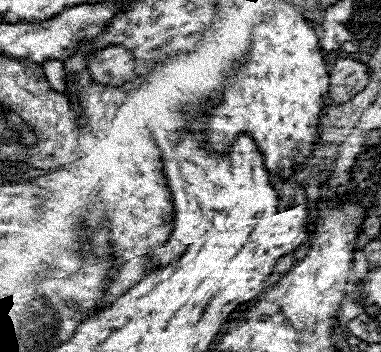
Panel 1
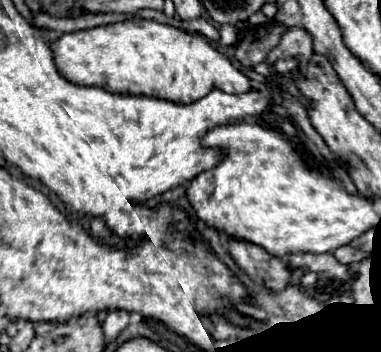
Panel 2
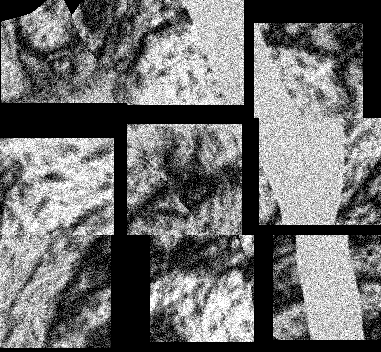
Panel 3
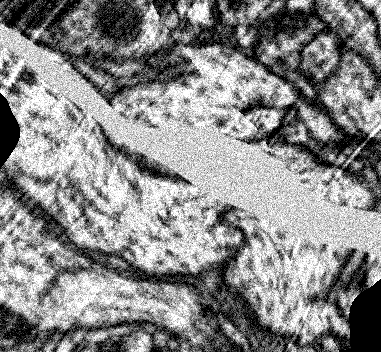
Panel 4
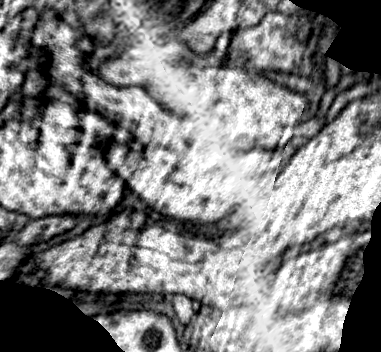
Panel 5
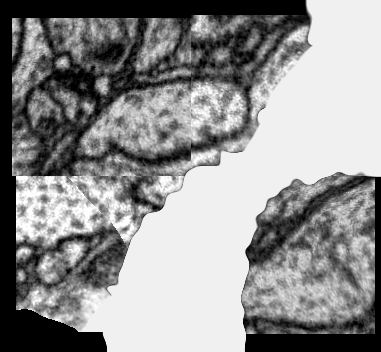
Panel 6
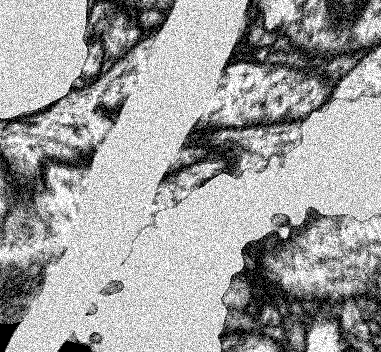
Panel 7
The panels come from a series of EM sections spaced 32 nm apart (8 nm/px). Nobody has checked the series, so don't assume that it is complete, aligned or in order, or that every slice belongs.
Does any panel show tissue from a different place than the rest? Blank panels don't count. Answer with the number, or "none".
none

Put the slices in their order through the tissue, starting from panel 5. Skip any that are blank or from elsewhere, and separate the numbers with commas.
5, 2, 6, 4, 1, 7, 3

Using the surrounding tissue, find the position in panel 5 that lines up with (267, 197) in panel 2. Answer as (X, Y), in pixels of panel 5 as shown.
(58, 174)

